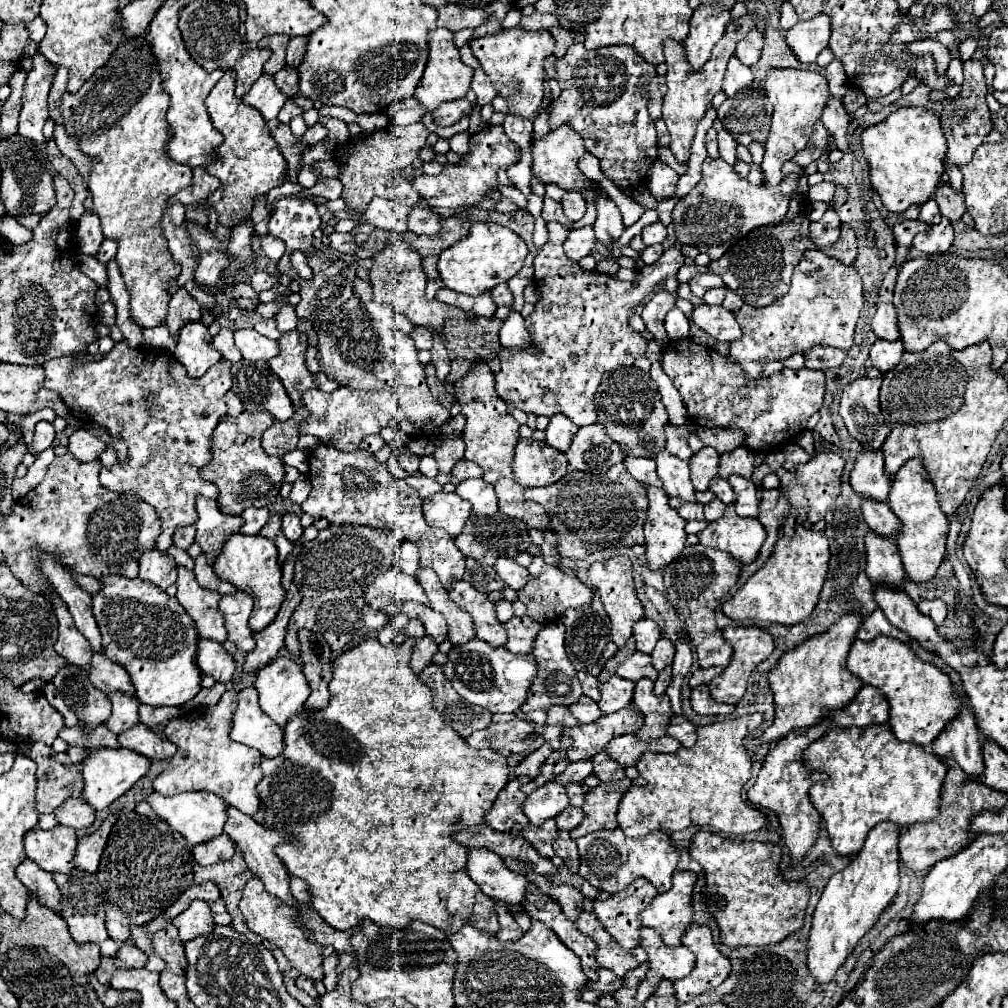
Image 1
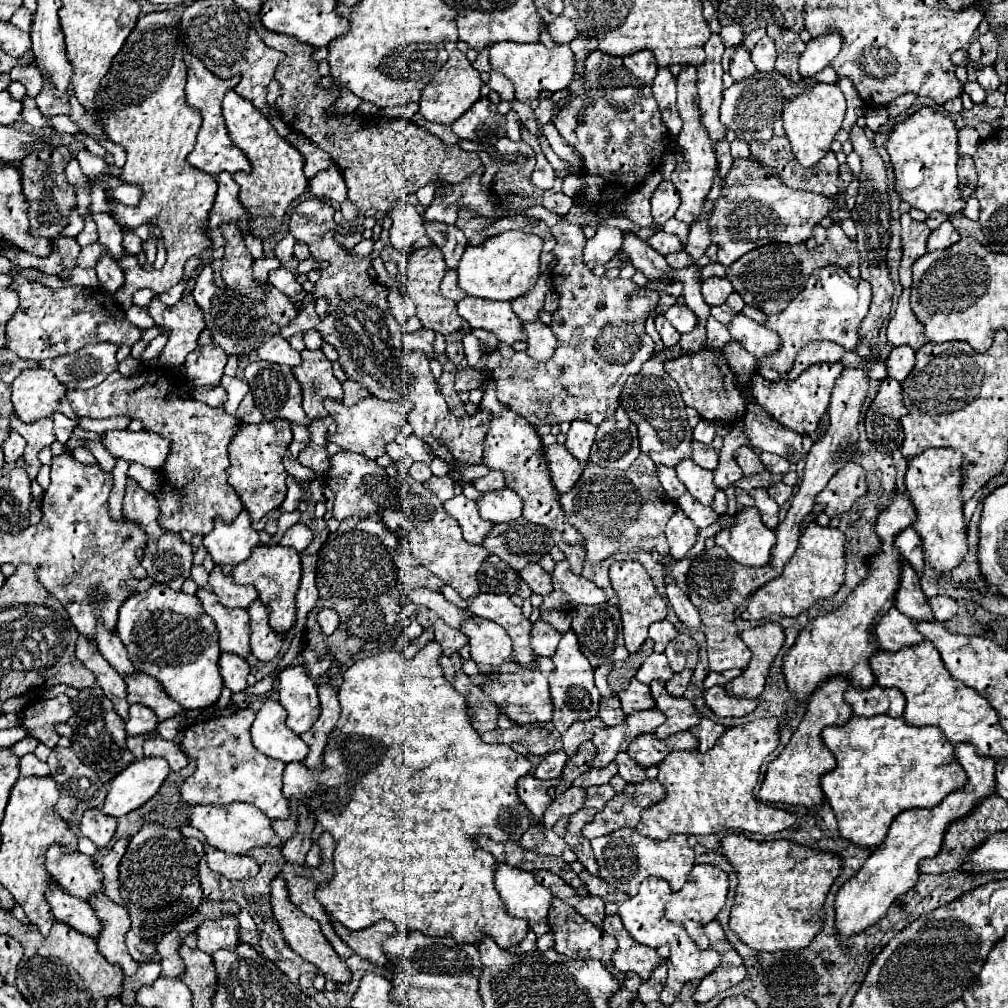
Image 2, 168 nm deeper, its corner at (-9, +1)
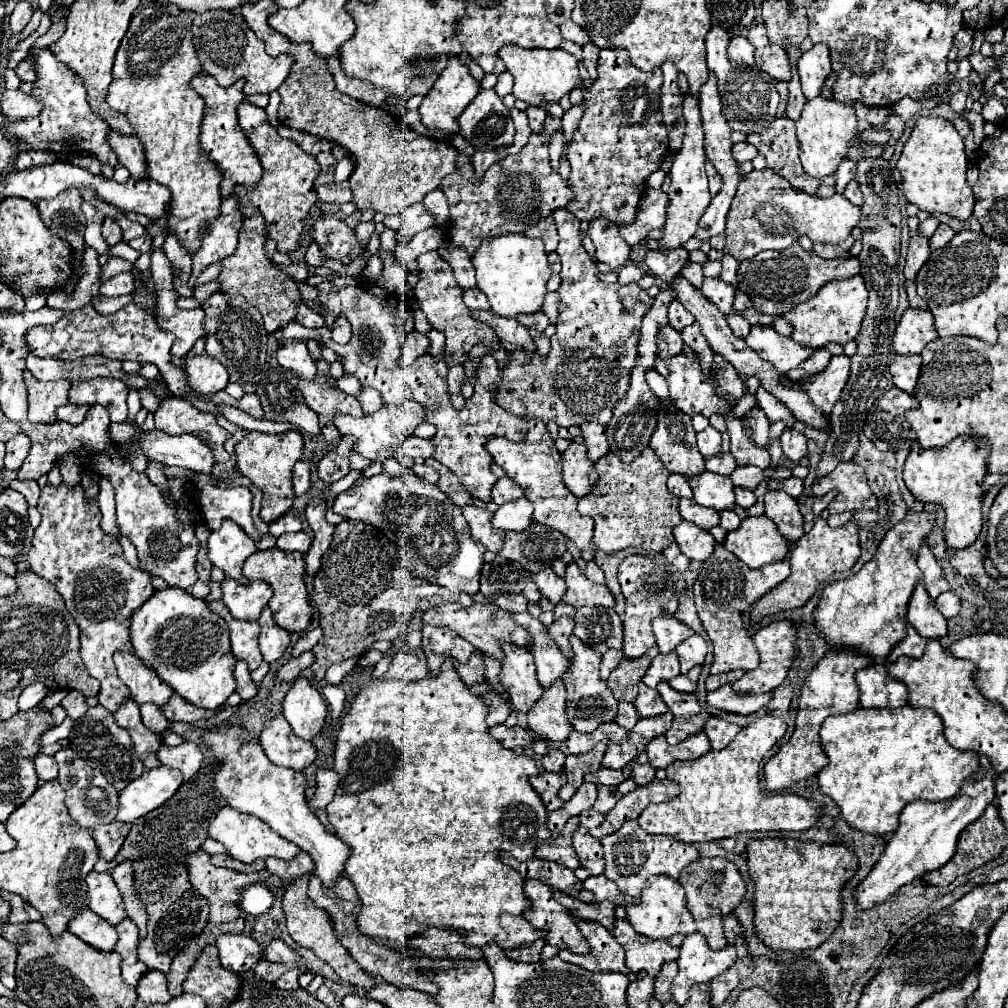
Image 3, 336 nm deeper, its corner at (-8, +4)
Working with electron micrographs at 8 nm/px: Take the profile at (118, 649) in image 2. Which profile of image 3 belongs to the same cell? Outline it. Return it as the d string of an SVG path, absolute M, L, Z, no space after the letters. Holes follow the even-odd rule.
M117 650L113 654L113 662L115 662L121 682L131 690L133 698L139 704L153 702L153 704L161 706L173 694L173 688L169 684L161 682L161 678L155 674L155 670L149 670L149 666L145 666L137 656Z

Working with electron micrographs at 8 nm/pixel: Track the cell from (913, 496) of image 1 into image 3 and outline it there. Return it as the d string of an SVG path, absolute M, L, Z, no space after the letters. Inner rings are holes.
M957 436L943 448L931 448L925 450L917 444L913 444L905 468L903 468L903 480L909 488L909 492L919 500L919 502L931 502L939 504L945 514L945 542L951 550L963 550L971 546L983 526L981 518L981 480L987 474L987 454L989 454L989 444L983 438L973 438L973 436Z

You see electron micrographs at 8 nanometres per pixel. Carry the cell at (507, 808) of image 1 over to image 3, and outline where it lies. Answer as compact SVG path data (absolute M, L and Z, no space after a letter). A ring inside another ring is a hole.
M543 772L537 776L529 778L529 784L535 788L535 792L541 796L547 812L553 812L563 806L563 800L559 800L557 792L565 784L565 774L563 772Z

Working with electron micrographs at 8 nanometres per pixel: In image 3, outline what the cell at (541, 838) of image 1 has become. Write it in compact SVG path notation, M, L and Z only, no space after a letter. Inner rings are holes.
M577 816L569 818L565 828L557 836L551 836L549 840L539 842L539 846L535 848L535 856L545 858L545 860L561 862L561 864L569 866L571 870L579 868L579 858L577 858L577 854L571 846L571 836L573 836L573 830L577 828L577 822L579 822Z

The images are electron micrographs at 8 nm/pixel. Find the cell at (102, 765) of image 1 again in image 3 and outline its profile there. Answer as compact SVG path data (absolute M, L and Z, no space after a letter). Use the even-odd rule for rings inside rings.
M165 764L145 770L119 792L117 820L133 822L169 800L183 784L183 774Z

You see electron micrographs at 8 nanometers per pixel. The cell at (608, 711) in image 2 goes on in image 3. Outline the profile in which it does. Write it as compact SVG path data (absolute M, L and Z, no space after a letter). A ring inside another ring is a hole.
M619 702L619 712L617 712L617 718L615 718L615 722L617 722L619 726L623 726L625 730L631 730L631 728L635 726L637 718L639 718L639 714L637 714L637 710L635 710L633 704L629 704L629 702Z

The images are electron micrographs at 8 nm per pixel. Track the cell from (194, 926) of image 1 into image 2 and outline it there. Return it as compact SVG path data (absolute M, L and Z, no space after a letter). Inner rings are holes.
M226 915L222 921L206 921L198 927L198 949L212 955L220 949L236 949L240 943L238 919Z

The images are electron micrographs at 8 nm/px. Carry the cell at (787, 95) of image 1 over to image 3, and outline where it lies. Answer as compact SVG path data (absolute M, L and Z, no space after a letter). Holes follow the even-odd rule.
M817 96L813 100L807 100L795 126L797 126L797 140L799 140L799 158L801 158L803 170L809 176L819 178L819 176L833 174L837 170L839 162L843 158L847 158L847 150L851 146L853 134L857 134L857 118L855 120L853 118L855 118L855 110L843 102L837 102L835 98ZM815 158L819 158L819 160L815 160ZM815 162L819 162L819 164L815 164Z

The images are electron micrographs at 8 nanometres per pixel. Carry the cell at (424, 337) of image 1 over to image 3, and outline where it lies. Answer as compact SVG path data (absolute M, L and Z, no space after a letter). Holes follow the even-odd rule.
M417 330L409 332L407 338L405 338L405 344L403 344L403 348L401 348L399 366L411 366L417 356L427 354L429 344L431 344L431 342L429 342L429 338L427 338L425 334L419 334Z

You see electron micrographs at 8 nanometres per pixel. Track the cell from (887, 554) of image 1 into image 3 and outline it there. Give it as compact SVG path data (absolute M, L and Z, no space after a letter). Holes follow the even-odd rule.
M917 584L911 600L909 600L909 608L907 608L907 620L913 624L913 628L925 636L925 638L941 638L947 634L947 626L945 626L945 618L943 614L935 608L935 602L929 598L927 590Z

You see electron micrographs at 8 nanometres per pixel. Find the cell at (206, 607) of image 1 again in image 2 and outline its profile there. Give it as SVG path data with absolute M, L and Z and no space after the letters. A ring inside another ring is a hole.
M198 589L196 597L200 599L204 611L214 619L220 631L220 651L236 653L240 657L250 655L250 617L246 609L226 609L220 605L216 595L206 589Z

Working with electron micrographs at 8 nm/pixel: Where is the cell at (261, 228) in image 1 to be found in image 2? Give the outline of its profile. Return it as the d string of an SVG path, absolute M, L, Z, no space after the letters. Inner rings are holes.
M286 233L284 239L276 245L276 257L282 261L282 263L288 263L292 257L294 257L294 245L296 245L296 239Z

